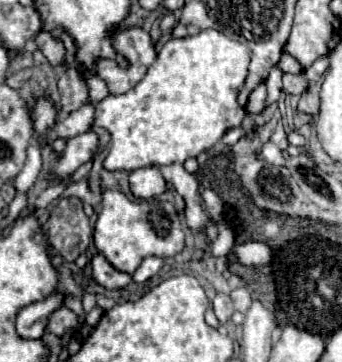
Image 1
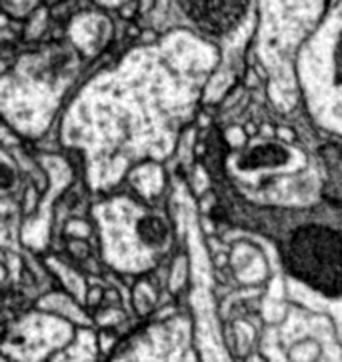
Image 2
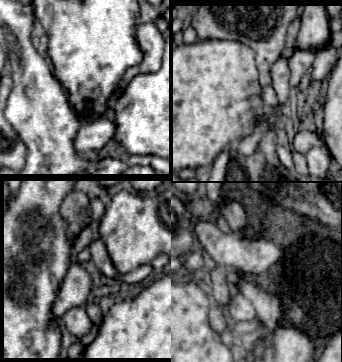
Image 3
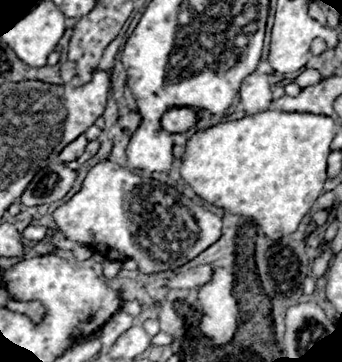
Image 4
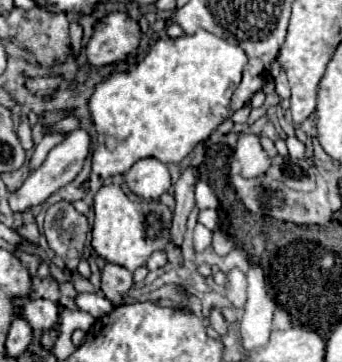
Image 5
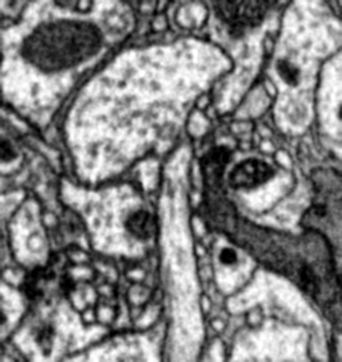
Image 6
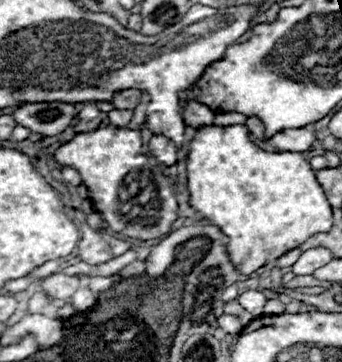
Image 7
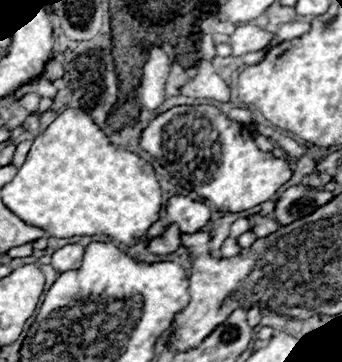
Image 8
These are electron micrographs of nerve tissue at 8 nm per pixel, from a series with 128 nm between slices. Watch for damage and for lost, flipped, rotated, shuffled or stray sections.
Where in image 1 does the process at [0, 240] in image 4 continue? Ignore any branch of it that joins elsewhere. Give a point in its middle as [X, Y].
[62, 321]

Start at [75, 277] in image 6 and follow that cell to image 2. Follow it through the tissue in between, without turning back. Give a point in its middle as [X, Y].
[74, 282]

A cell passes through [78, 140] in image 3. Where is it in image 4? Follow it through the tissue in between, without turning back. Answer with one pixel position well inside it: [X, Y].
[177, 121]

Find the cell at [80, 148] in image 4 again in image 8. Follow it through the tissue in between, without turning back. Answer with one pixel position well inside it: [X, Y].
[264, 225]

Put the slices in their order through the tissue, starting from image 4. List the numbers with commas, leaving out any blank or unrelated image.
4, 8, 7, 3, 1, 5, 2, 6

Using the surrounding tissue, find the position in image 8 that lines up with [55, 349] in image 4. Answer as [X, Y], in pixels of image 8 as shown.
[324, 46]

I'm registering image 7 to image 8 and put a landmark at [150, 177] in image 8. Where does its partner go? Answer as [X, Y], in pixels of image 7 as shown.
[189, 192]

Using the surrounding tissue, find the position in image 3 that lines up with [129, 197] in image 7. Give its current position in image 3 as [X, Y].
[175, 227]

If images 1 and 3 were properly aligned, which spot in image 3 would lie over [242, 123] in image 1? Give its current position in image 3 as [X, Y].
[244, 129]

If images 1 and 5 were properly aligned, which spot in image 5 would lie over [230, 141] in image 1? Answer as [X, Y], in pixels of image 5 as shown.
[230, 141]

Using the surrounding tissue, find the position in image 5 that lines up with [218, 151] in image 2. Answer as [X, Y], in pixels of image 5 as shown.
[222, 159]

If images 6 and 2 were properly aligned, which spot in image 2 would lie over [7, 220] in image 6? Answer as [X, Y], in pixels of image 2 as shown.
[15, 245]

